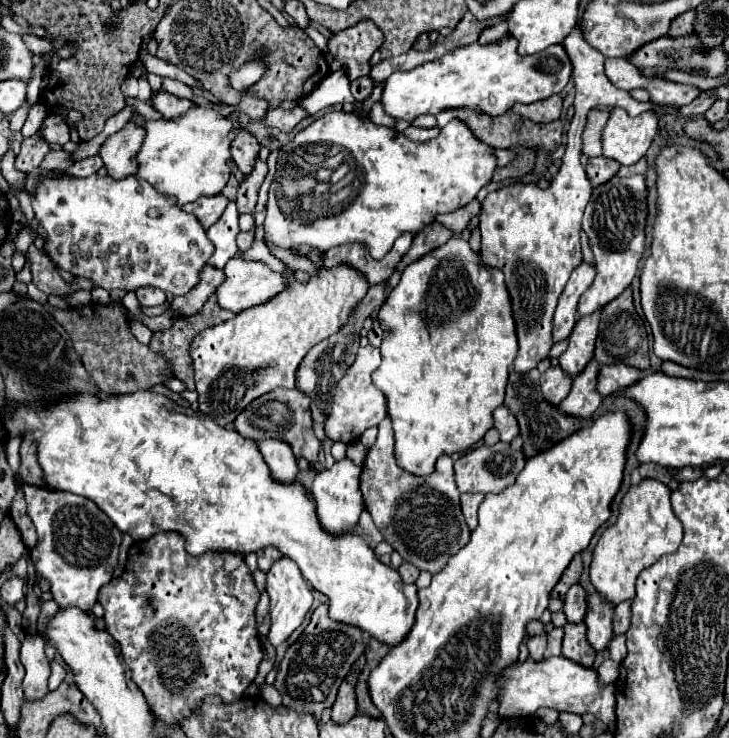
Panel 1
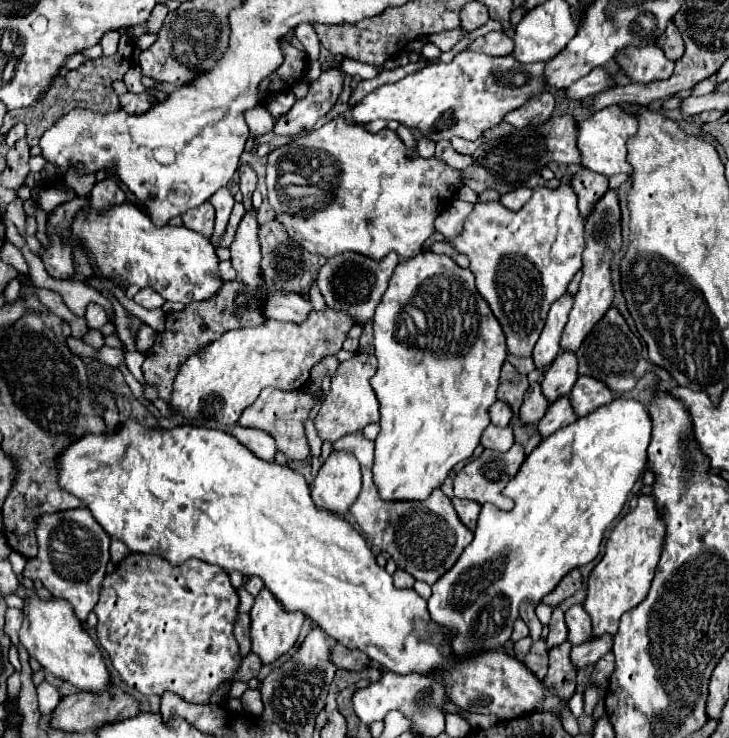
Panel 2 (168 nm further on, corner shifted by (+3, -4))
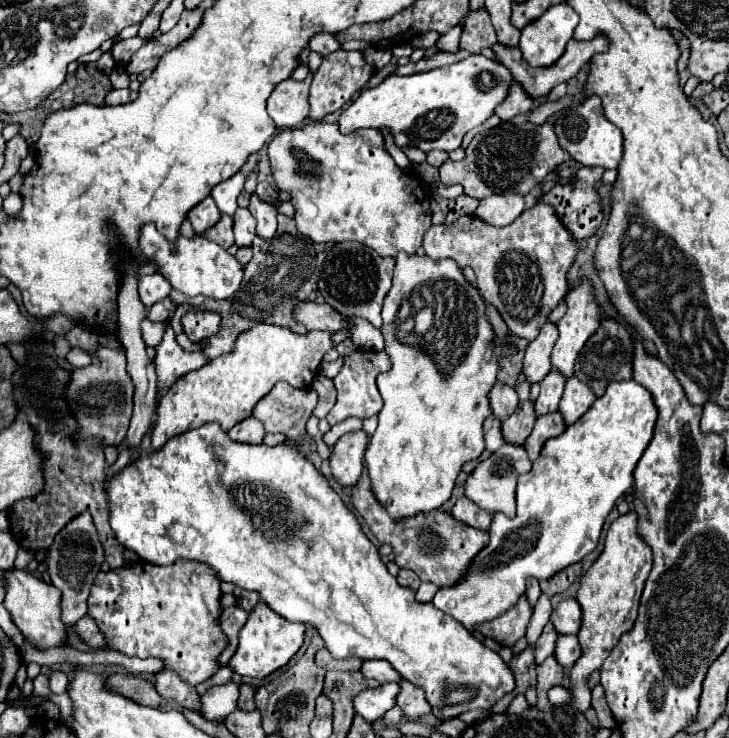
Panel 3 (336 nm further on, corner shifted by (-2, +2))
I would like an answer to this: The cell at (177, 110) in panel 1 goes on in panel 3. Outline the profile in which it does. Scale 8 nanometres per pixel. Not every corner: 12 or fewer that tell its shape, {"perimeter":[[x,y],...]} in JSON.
{"perimeter":[[115,89],[107,95],[107,105],[131,101],[129,89]]}

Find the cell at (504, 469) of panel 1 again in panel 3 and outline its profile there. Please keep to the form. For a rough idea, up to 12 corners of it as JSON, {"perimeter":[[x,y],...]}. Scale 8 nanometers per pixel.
{"perimeter":[[505,443],[465,481],[489,513],[515,517],[517,475],[531,469],[525,447]]}

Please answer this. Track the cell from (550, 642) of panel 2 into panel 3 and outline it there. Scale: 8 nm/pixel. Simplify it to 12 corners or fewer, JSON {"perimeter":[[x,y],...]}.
{"perimeter":[[547,623],[535,643],[535,661],[543,663],[555,651],[555,627]]}

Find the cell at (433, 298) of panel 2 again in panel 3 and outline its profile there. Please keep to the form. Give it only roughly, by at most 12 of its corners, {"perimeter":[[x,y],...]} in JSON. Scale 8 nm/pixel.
{"perimeter":[[397,255],[365,463],[393,519],[441,507],[499,361],[451,259]]}

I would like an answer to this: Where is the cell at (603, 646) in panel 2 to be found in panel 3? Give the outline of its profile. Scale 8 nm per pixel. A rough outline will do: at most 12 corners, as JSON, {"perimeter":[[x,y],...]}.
{"perimeter":[[561,635],[555,657],[571,669],[581,657],[579,639]]}

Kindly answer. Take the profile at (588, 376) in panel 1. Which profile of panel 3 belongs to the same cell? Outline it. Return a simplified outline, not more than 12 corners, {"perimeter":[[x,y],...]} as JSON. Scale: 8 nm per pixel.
{"perimeter":[[559,411],[537,417],[525,441],[531,459],[537,459],[543,443],[565,431]]}

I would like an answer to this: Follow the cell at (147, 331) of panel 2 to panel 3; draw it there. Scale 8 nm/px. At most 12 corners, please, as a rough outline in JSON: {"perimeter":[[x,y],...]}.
{"perimeter":[[171,299],[149,307],[147,317],[153,323],[167,323],[175,313]]}

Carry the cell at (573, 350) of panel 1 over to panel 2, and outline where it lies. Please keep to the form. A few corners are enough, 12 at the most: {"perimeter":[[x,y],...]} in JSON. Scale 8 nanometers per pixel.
{"perimeter":[[562,351],[546,369],[542,395],[548,403],[570,393],[578,379],[574,353]]}

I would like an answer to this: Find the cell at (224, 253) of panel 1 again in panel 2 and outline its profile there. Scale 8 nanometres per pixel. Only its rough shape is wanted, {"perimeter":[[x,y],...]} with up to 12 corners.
{"perimeter":[[228,187],[210,197],[216,209],[216,227],[212,241],[226,229],[234,197]]}

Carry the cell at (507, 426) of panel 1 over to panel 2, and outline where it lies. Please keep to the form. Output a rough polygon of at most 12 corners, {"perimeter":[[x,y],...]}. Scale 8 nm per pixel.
{"perimeter":[[504,401],[490,407],[490,421],[506,427],[512,419],[512,409]]}

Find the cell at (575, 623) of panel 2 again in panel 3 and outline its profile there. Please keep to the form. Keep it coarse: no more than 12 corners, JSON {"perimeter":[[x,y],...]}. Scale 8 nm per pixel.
{"perimeter":[[565,599],[551,621],[561,635],[577,635],[581,605]]}

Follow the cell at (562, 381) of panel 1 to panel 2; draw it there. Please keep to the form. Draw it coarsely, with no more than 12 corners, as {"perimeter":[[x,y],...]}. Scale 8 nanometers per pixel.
{"perimeter":[[530,383],[518,411],[522,423],[536,423],[544,417],[548,403],[540,383]]}

